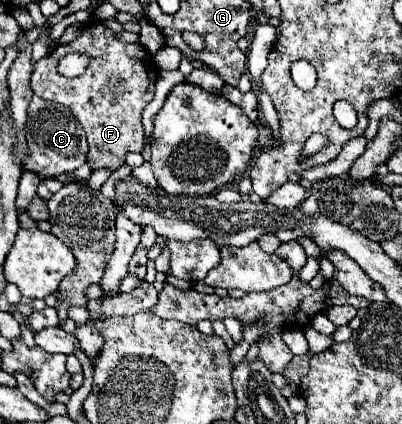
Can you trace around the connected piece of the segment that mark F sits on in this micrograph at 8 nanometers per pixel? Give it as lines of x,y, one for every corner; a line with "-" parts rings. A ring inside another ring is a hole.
103,23
87,25
79,39
67,45
57,45
49,55
41,57
33,69
31,89
35,95
65,105
77,117
81,127
87,133
89,155
87,163
91,171
109,169
115,171
125,163
127,153
143,151
143,125
141,113
145,105
155,95
155,81
159,69
151,69
151,57
147,49
139,43
121,43
115,33
107,29
-
81,51
91,55
91,63
87,71
77,79
67,79
57,73
57,61
63,53

